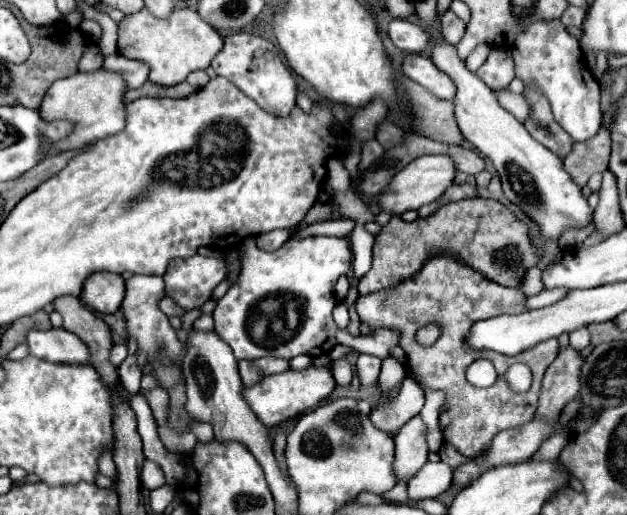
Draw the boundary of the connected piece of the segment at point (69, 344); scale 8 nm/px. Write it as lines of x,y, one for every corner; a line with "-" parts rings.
65,328
31,330
27,344
31,348
31,356
53,364
91,364
89,348
85,342

